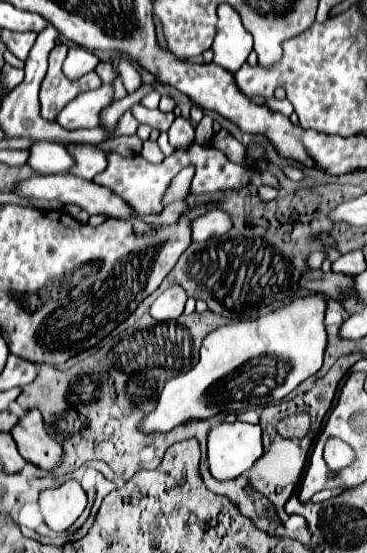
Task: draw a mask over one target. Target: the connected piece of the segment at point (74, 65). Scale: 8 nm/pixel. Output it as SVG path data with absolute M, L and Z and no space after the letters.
M73 46L73 48L69 48L68 50L62 70L67 78L77 80L77 78L81 78L83 74L95 70L95 66L97 66L99 62L101 62L101 60L99 60L91 50L87 50L87 48L83 48L83 46Z

